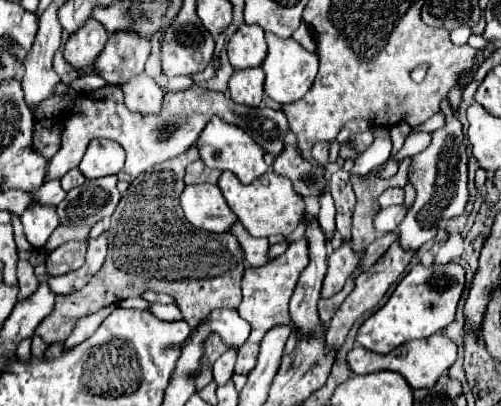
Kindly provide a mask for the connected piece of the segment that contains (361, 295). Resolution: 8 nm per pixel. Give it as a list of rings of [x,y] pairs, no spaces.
[[[396,240],[396,242],[388,248],[388,252],[386,252],[368,272],[364,272],[364,274],[360,274],[360,276],[356,278],[354,290],[352,290],[352,292],[348,294],[348,298],[340,304],[338,312],[336,312],[334,318],[330,320],[330,326],[328,326],[328,332],[326,332],[326,346],[328,346],[328,348],[332,348],[332,346],[340,348],[340,346],[344,344],[344,338],[346,338],[346,334],[350,332],[352,324],[354,324],[364,312],[374,310],[374,308],[378,306],[378,302],[384,298],[386,290],[388,290],[388,288],[398,280],[398,276],[406,270],[406,266],[408,266],[408,262],[412,260],[412,256],[414,256],[414,252],[412,252],[412,250],[402,250],[402,246],[400,246],[398,240]]]

